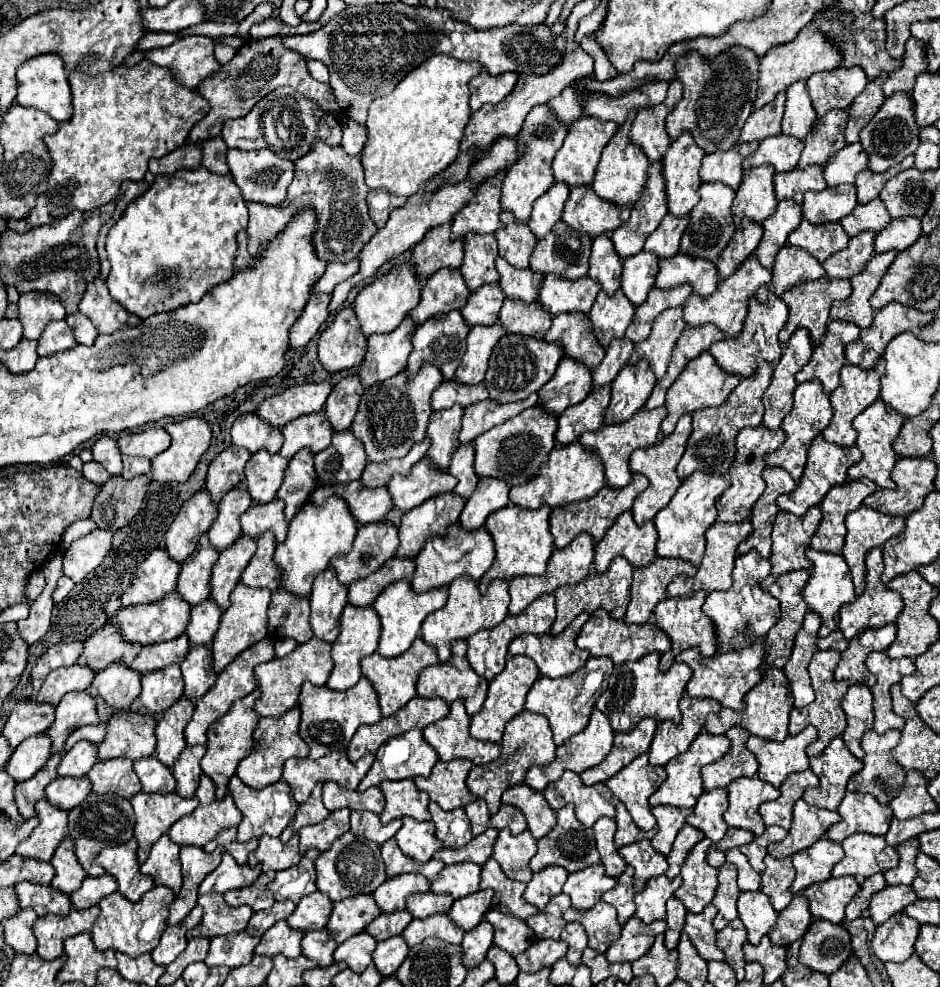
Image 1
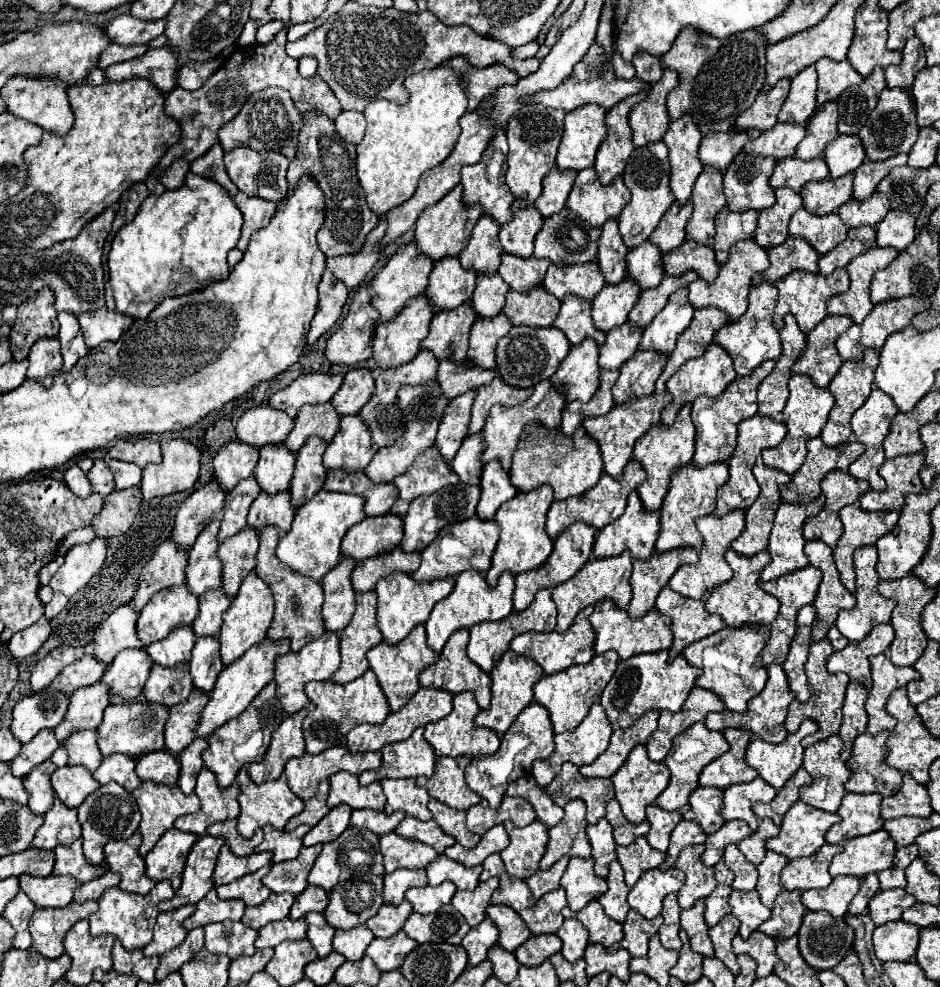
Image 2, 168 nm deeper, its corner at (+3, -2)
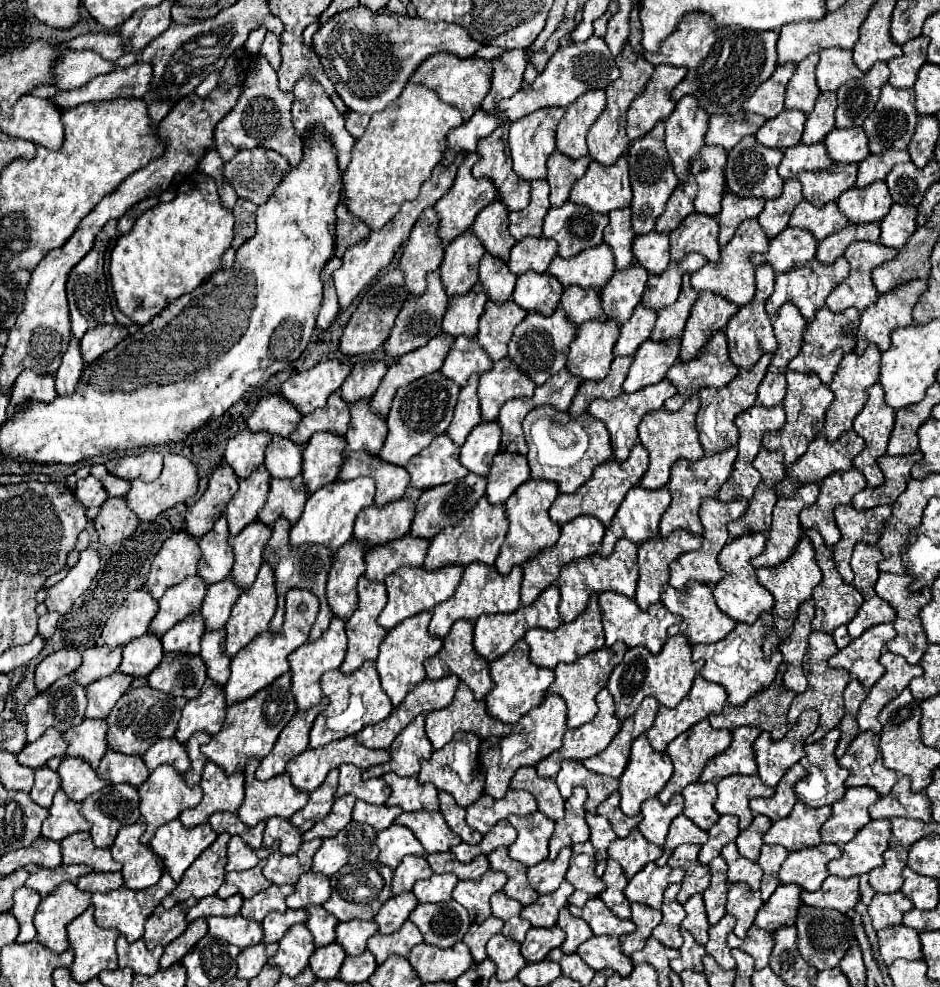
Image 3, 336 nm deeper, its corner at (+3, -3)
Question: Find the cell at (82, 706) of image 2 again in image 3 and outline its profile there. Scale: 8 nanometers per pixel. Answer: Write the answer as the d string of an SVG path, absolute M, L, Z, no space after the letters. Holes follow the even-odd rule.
M115 671L109 677L103 677L91 685L87 685L89 703L85 709L85 717L105 719L109 715L109 711L113 709L113 705L117 703L117 699L129 689L131 681L133 681L133 677Z

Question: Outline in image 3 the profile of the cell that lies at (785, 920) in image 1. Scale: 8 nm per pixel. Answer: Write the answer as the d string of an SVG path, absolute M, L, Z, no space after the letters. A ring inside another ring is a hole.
M779 885L763 909L757 913L755 925L767 931L777 931L779 927L795 925L797 911L801 905L801 889L797 885Z

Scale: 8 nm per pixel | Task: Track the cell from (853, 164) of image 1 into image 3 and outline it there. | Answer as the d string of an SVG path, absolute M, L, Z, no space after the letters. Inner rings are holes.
M861 127L833 129L823 143L833 163L861 163L869 155L867 135Z

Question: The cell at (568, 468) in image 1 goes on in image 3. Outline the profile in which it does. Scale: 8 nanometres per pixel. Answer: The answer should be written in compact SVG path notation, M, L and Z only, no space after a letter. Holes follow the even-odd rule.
M537 407L523 421L525 441L529 447L527 461L531 469L531 479L547 479L559 485L559 493L575 493L587 477L593 475L593 469L613 457L613 449L609 445L609 433L605 425L597 419L581 415L579 419L571 419L569 413L555 411L553 407Z

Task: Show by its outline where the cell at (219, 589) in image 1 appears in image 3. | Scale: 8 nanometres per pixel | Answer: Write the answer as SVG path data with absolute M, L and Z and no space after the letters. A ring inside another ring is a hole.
M259 521L247 525L239 535L229 539L229 547L235 555L231 577L237 587L247 589L255 581L255 575L263 563L263 547L271 537L271 529Z

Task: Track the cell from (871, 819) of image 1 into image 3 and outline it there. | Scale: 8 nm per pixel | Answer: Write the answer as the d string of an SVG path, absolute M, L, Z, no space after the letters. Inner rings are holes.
M851 787L845 791L843 799L833 805L831 819L821 827L821 837L825 843L843 847L849 843L859 827L871 821L869 807L879 801L879 793L873 787Z

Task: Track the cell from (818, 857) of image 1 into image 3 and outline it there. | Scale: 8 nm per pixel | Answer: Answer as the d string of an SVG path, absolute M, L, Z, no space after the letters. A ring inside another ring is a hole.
M827 843L789 853L779 871L779 879L781 883L795 883L805 891L819 891L829 875L827 863L831 859L837 859L839 855L841 849Z

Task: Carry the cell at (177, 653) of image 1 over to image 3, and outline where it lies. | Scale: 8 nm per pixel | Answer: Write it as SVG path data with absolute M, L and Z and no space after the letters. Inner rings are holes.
M199 613L185 617L173 625L163 637L163 653L181 653L181 655L199 655L199 641L205 633L203 619Z

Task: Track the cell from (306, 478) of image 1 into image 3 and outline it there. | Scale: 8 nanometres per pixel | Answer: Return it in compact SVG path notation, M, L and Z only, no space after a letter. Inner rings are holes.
M317 433L311 437L303 451L303 483L307 495L315 493L319 487L335 481L337 471L343 463L345 439L335 433Z

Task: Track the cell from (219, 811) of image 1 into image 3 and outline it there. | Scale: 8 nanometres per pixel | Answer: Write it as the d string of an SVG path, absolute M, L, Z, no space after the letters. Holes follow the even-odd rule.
M207 763L201 775L201 789L203 789L201 803L179 815L179 821L187 829L207 823L207 819L217 811L237 813L245 797L243 773L227 777L221 767L217 767L215 763Z

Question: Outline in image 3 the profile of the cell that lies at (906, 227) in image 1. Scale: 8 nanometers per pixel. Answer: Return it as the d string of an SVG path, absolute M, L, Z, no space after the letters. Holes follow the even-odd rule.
M893 205L891 211L881 221L881 239L879 243L885 247L903 249L909 237L915 233L917 209L909 205Z

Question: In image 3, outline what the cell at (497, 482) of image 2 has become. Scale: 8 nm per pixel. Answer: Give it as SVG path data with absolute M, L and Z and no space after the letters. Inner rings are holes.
M497 453L487 475L487 501L493 505L505 503L515 489L529 479L527 459L517 453Z

